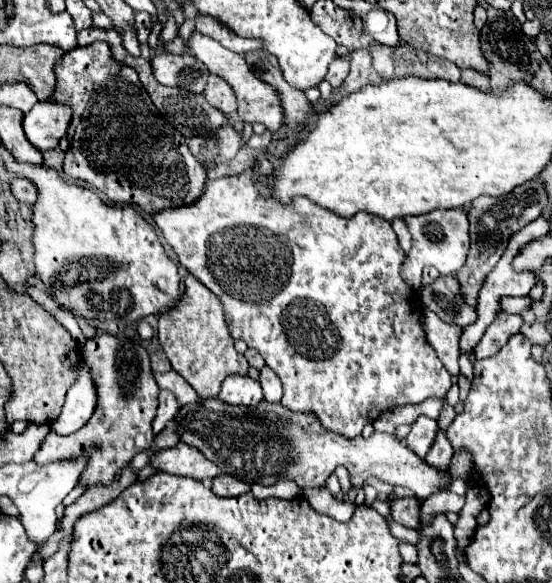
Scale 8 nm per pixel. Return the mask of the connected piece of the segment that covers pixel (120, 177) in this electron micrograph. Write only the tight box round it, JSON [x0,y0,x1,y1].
[52,41,206,215]

